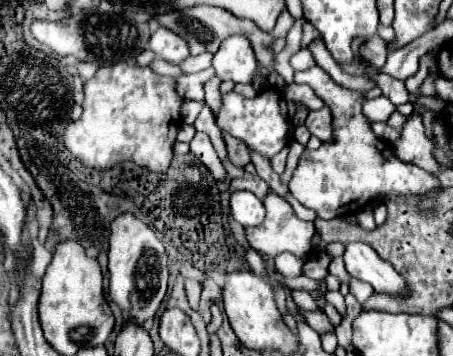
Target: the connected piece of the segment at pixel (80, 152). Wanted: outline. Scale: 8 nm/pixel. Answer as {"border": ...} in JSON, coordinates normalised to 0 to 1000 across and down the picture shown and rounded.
{"border":[[[302,180],[227,185],[188,230],[183,320],[143,365],[143,410],[196,472],[232,478],[263,455],[322,455],[342,486],[366,486],[382,444],[382,404],[400,348],[400,292],[386,219],[351,213]]]}

